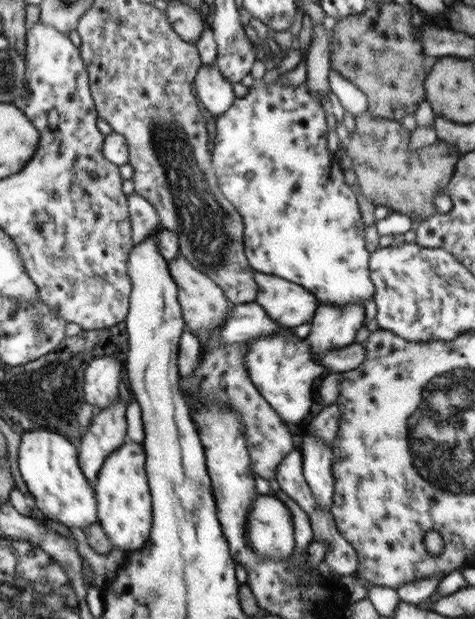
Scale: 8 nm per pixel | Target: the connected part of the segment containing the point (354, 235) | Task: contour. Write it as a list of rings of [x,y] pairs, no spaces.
[[[256,81],[249,88],[248,94],[244,97],[235,99],[230,109],[219,115],[216,120],[216,138],[214,150],[211,155],[211,162],[214,166],[216,177],[218,178],[220,191],[230,200],[230,203],[238,210],[242,216],[244,225],[244,253],[248,263],[253,270],[259,270],[260,273],[275,275],[282,279],[304,286],[312,295],[316,296],[319,305],[337,304],[343,306],[354,302],[365,307],[367,301],[373,298],[375,287],[369,276],[369,259],[371,253],[364,244],[365,226],[362,224],[359,203],[357,202],[357,193],[350,185],[344,182],[344,169],[338,156],[332,155],[328,149],[326,113],[323,111],[321,103],[306,89],[306,85],[288,85],[284,81],[276,81],[270,85],[262,81]]]

